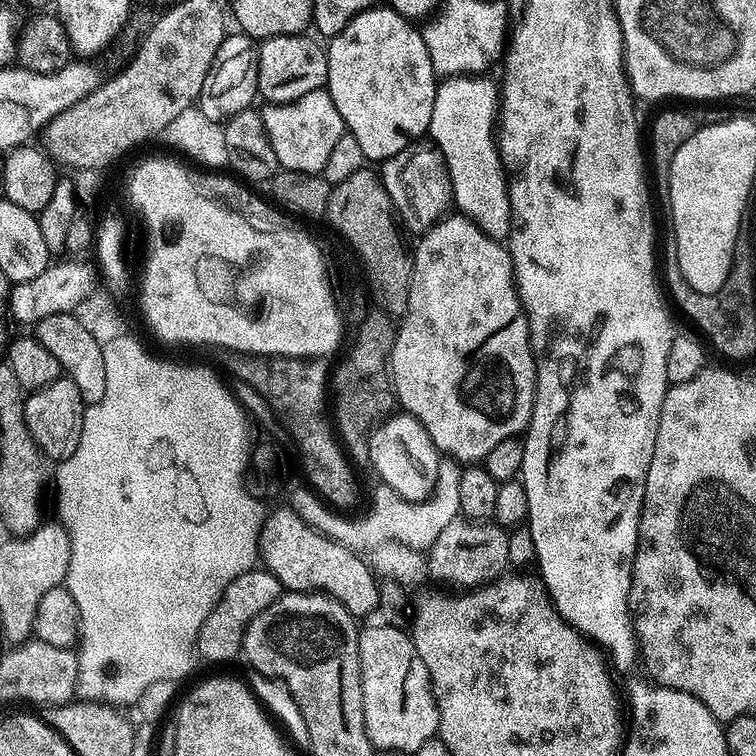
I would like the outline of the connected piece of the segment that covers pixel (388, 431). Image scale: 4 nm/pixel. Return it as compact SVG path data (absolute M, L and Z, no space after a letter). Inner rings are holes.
M393 414L382 424L372 429L368 438L370 446L370 468L380 475L379 483L396 492L403 500L419 504L436 491L438 466L442 456L436 451L430 434L426 434L424 423L407 414Z

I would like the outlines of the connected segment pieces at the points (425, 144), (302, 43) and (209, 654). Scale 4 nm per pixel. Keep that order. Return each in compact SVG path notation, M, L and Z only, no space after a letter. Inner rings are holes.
M421 138L406 146L406 150L398 150L394 158L383 161L378 175L386 186L386 194L396 207L396 215L403 227L415 234L423 234L429 228L449 215L453 207L453 196L450 174L444 156L436 145ZM449 207L449 208L448 208Z
M311 35L271 36L258 48L257 93L268 104L290 104L292 101L324 88L328 82L328 53L311 40Z
M263 566L251 568L246 574L238 574L222 594L222 598L210 610L206 622L196 639L196 651L201 661L209 660L212 664L224 664L235 656L241 655L244 647L244 635L254 618L266 610L282 595L282 586L276 575Z

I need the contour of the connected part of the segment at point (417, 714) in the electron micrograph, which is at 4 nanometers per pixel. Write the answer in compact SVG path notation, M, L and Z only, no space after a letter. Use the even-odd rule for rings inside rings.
M391 623L372 624L360 632L358 658L360 659L360 681L362 682L362 710L364 711L364 732L370 738L373 749L384 752L408 752L414 754L422 742L433 739L439 733L438 706L432 697L432 683L426 670L426 662L418 658L411 635L400 626Z

